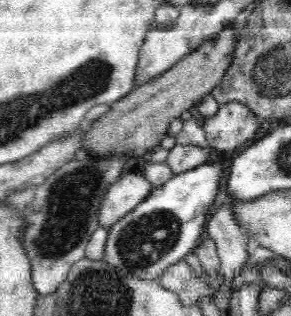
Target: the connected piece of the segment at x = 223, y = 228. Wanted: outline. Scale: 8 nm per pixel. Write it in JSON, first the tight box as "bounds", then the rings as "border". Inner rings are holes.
{"bounds":[206,202,253,280],"border":[[[227,202],[219,207],[206,228],[206,232],[216,244],[221,274],[227,280],[237,277],[243,269],[243,264],[247,262],[253,246],[252,241],[239,230],[240,226],[236,223]]]}

